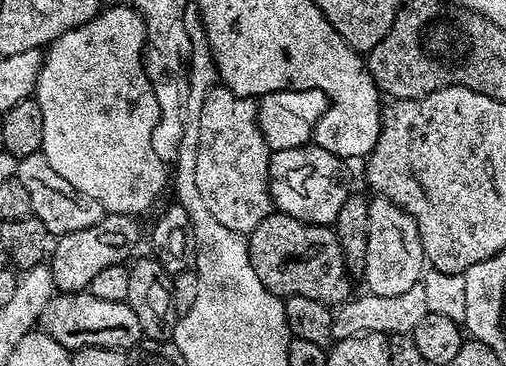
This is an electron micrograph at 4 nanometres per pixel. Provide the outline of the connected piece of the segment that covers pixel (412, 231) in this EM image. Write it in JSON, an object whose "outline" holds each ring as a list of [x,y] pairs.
{"outline":[[[379,195],[368,202],[370,211],[370,239],[366,243],[366,263],[362,280],[368,284],[367,292],[374,297],[402,295],[410,287],[421,284],[426,272],[426,258],[422,239],[414,219],[402,207]]]}

